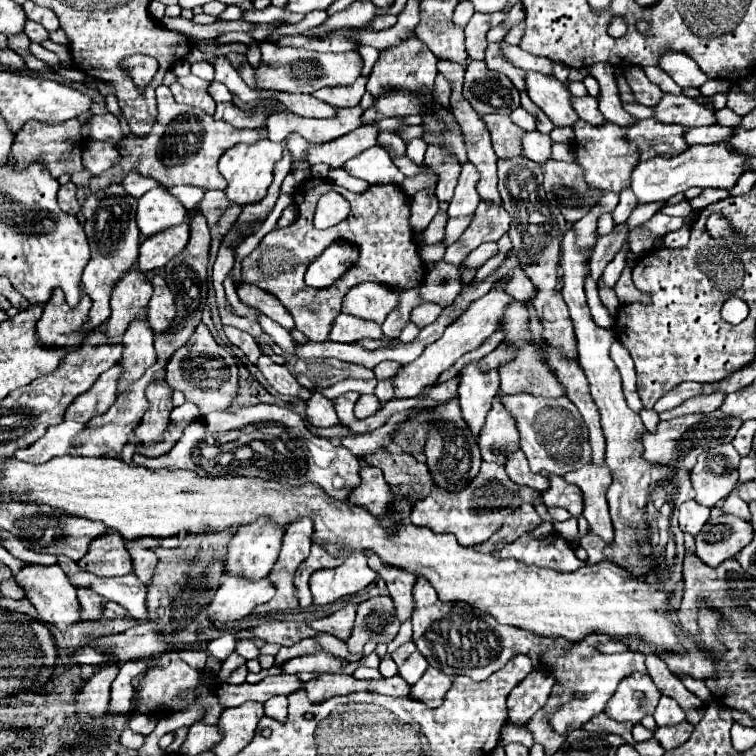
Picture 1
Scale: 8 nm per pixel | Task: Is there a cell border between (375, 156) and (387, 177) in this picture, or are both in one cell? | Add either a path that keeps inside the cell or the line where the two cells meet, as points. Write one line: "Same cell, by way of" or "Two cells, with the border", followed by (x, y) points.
Same cell, by way of (382, 167)

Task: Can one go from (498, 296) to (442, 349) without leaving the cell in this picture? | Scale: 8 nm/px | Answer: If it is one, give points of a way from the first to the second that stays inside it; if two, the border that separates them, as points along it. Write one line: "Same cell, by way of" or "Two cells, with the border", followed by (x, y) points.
Same cell, by way of (473, 327)

